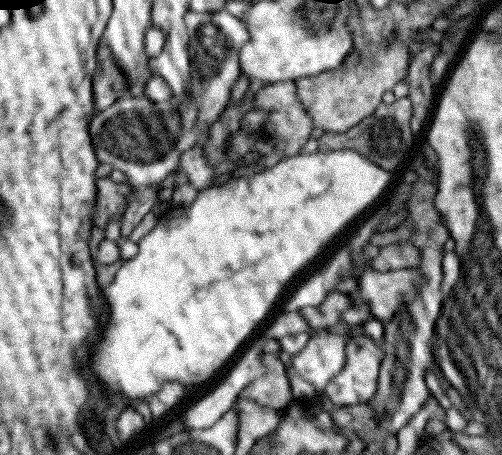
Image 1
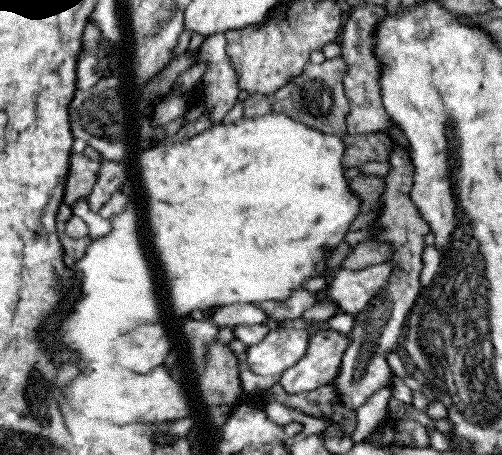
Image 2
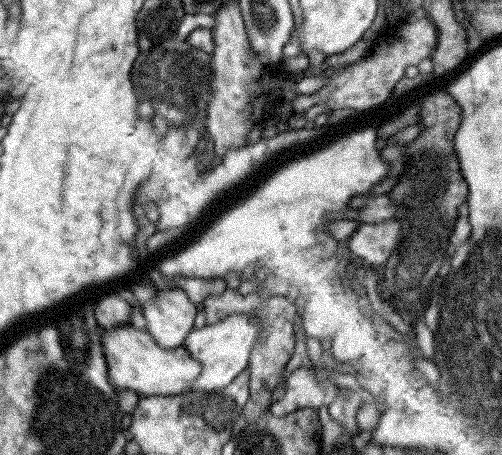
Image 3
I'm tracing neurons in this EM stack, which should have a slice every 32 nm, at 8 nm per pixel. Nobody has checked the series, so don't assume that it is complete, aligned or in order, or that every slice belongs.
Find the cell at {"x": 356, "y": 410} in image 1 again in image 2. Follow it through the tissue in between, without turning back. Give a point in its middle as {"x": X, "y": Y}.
{"x": 321, "y": 403}

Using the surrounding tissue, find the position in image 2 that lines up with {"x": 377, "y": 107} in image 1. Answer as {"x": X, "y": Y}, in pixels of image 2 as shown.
{"x": 305, "y": 67}

